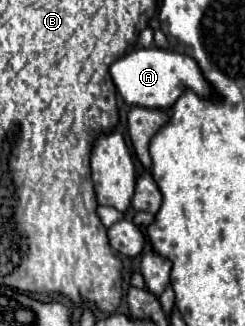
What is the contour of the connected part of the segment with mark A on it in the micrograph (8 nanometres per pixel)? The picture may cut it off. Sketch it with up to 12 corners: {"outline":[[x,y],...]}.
{"outline":[[156,46],[127,52],[109,72],[131,106],[171,108],[211,94],[193,58]]}

